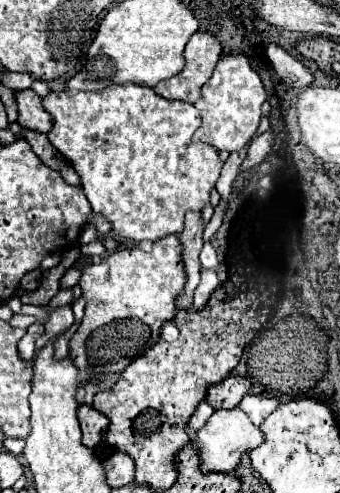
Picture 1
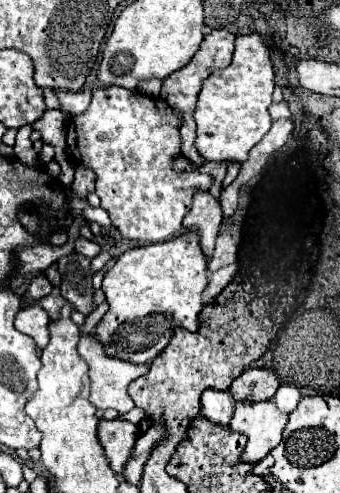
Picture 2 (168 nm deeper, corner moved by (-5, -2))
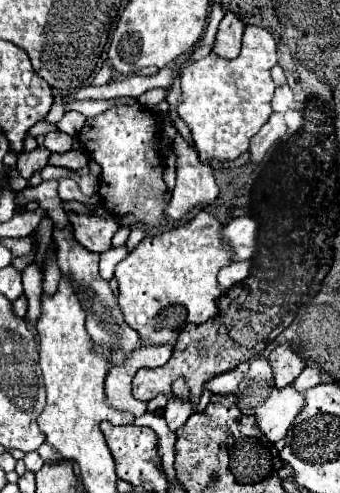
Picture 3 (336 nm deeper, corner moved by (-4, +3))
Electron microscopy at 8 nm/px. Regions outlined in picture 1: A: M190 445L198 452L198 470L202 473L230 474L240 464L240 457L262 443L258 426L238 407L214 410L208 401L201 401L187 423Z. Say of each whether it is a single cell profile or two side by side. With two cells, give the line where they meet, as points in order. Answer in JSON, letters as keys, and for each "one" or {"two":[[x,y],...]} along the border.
{"A":{"two":[[215,410],[202,426],[197,429],[188,429]]}}

